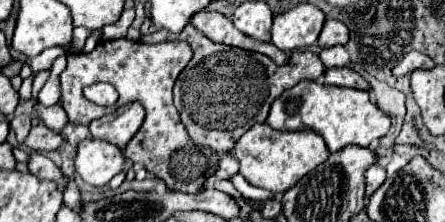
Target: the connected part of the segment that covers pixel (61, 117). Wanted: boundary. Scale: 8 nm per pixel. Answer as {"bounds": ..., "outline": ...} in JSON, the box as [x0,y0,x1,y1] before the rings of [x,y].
{"bounds":[35,103,69,133],"outline":[[[41,103],[35,105],[35,113],[41,119],[41,123],[45,123],[51,131],[61,133],[61,129],[69,123],[67,113],[61,109],[61,105],[51,105],[51,107],[43,107]]]}

